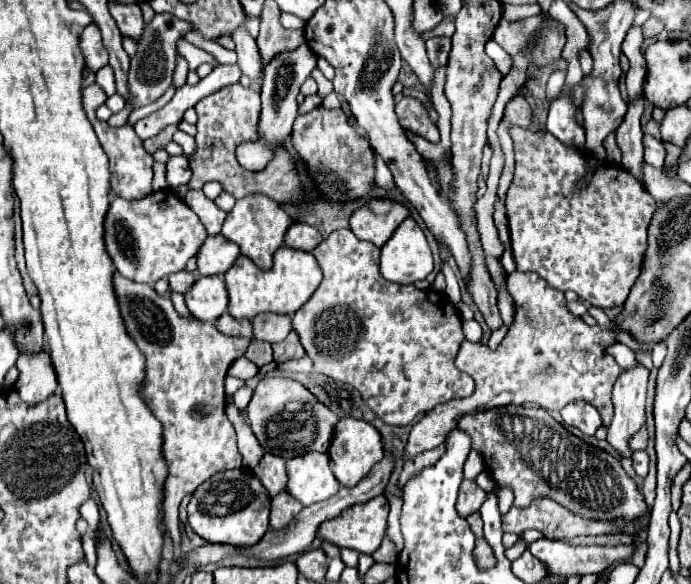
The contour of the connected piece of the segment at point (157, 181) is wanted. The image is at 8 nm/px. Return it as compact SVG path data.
M162 162L154 164L154 182L152 182L152 186L154 186L154 190L168 188L168 182L166 182L166 164L162 164Z

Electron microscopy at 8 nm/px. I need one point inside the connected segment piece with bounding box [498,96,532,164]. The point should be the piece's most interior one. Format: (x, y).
(517, 113)

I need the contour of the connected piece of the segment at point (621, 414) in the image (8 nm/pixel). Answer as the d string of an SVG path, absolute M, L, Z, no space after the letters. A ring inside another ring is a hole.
M644 366L626 370L614 384L612 402L616 414L608 428L606 442L618 450L622 458L632 458L628 440L646 424L646 386L648 370Z

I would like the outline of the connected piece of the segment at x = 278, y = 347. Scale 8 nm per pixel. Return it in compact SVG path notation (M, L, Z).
M294 330L286 340L272 344L272 348L274 348L274 362L276 364L292 360L292 358L302 358L306 354L300 340L298 340L298 334L294 334Z

